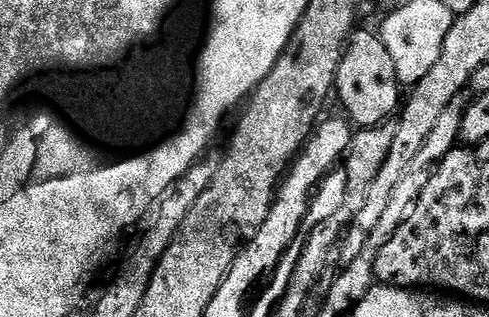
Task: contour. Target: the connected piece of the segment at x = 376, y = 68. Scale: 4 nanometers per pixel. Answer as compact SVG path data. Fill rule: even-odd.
M355 30L350 36L346 52L334 74L334 91L336 99L342 102L345 118L355 128L377 127L403 102L404 88L396 77L396 65L392 65L392 57L388 49L384 49L381 34L370 31Z

